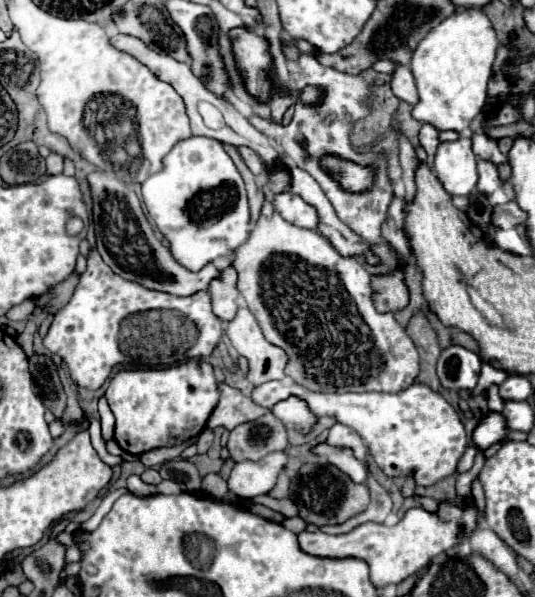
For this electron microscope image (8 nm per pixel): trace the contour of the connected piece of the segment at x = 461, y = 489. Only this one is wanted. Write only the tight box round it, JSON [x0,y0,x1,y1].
[456,452,484,506]

